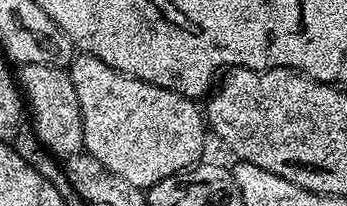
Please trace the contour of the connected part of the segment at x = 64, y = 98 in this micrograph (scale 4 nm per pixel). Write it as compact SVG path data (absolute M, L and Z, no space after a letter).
M38 64L20 65L19 87L31 113L33 132L42 146L48 148L57 158L76 156L84 149L83 118L79 110L79 97L75 94L75 86L66 69Z

